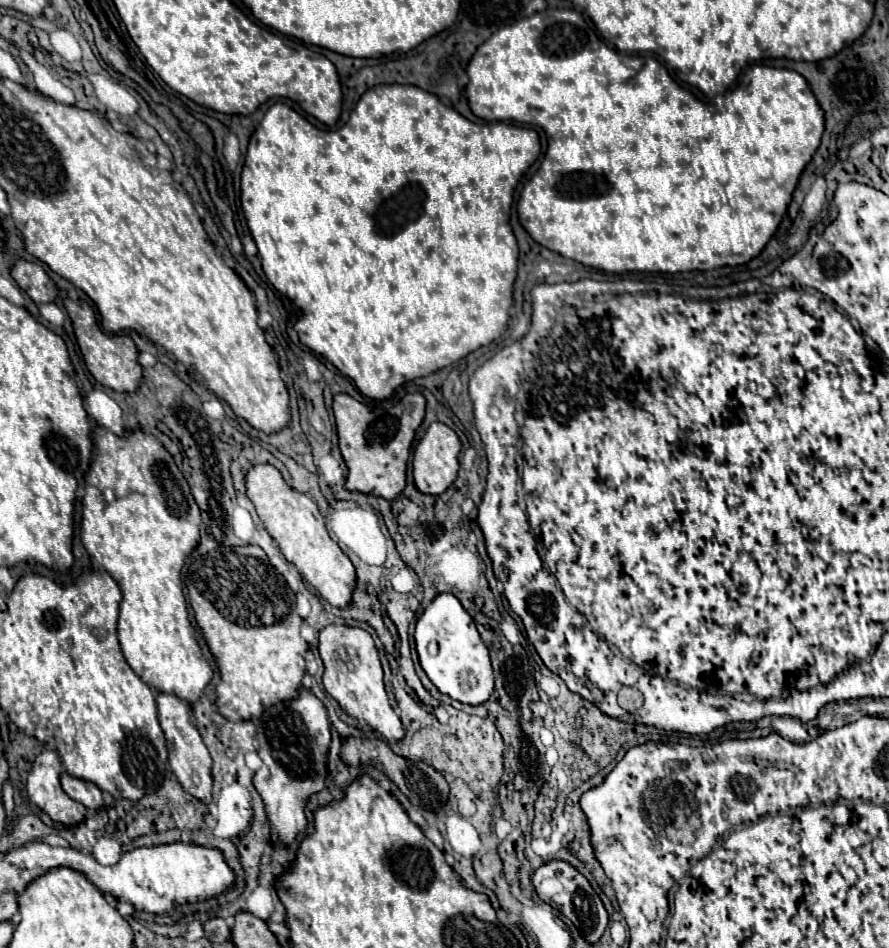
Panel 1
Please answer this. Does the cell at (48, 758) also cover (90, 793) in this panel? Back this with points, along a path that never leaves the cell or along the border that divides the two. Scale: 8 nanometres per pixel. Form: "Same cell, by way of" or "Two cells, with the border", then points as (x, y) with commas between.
Two cells, with the border (64, 770), (61, 771), (61, 776), (59, 777), (64, 792), (70, 798), (84, 804), (89, 812)

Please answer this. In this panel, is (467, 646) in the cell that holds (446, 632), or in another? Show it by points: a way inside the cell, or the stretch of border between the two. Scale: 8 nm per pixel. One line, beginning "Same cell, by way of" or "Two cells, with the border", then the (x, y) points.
Same cell, by way of (456, 639)

